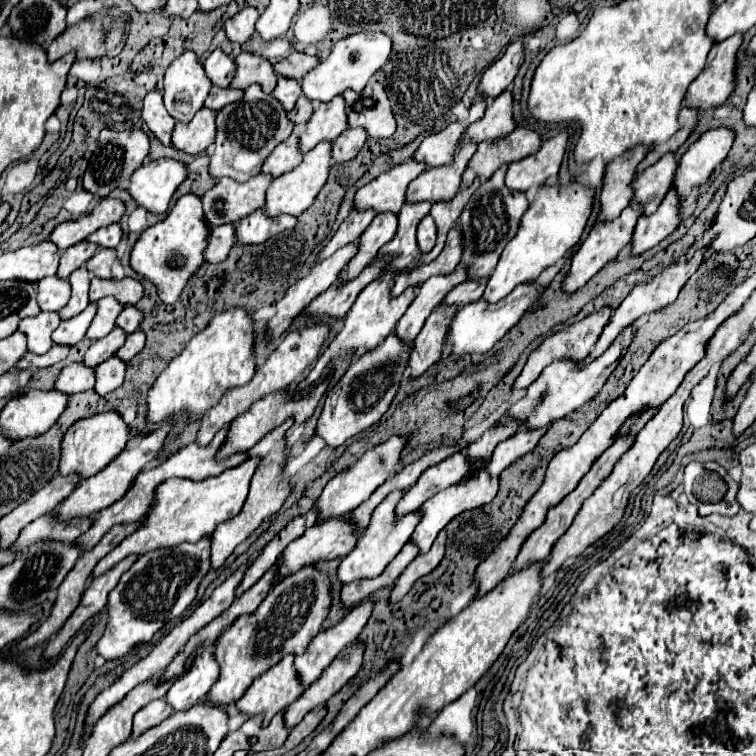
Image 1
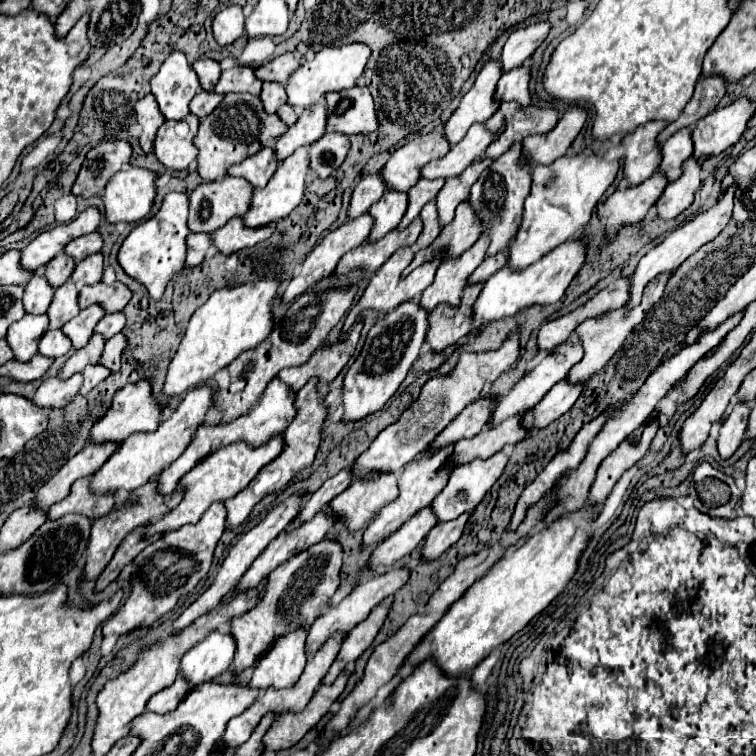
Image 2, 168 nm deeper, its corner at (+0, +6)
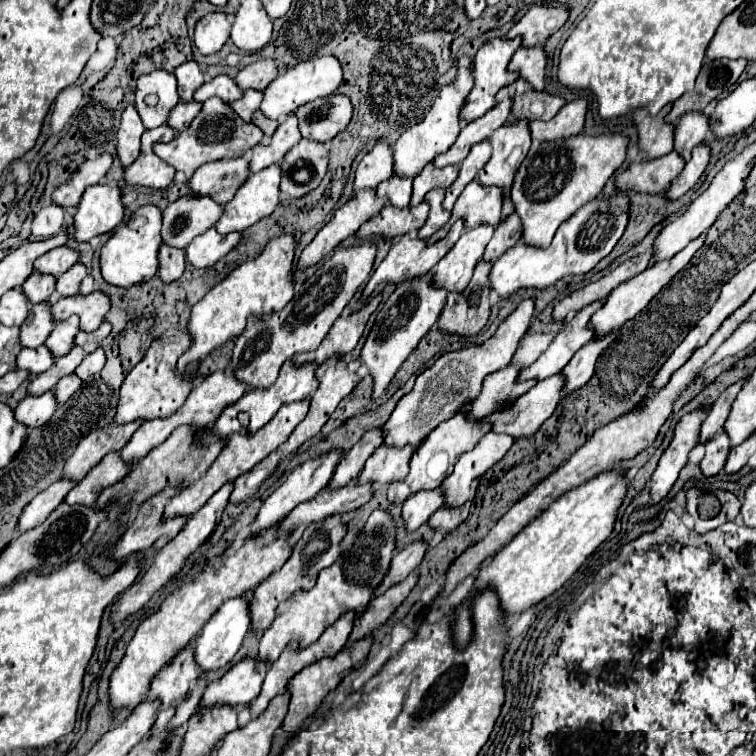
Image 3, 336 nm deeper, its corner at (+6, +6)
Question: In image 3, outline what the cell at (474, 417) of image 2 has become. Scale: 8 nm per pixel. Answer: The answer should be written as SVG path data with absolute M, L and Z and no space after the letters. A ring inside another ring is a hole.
M506 366L494 374L488 374L482 382L480 396L464 408L464 414L470 420L482 420L488 414L500 412L514 400L518 400L524 392L528 392L536 380L528 380L524 384L516 384L518 368L516 366Z

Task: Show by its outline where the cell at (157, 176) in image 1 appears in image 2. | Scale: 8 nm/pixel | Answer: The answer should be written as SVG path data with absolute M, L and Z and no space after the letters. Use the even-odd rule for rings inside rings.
M126 166L104 188L104 218L106 222L140 222L146 218L156 196L156 174L144 168Z

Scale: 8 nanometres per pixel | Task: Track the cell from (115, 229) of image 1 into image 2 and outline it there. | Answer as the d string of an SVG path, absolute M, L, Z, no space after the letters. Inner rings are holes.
M92 232L92 234L80 236L72 240L70 244L66 244L64 254L70 256L74 262L82 262L86 256L100 252L100 248L102 248L102 236L98 232Z

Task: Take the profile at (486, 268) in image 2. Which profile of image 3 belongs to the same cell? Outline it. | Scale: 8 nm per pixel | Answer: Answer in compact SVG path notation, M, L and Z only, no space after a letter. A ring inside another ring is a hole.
M516 214L508 216L506 222L500 222L492 240L488 242L482 260L484 262L494 262L498 260L506 250L510 250L512 246L518 244L518 240L522 238L522 226L520 226L520 218Z

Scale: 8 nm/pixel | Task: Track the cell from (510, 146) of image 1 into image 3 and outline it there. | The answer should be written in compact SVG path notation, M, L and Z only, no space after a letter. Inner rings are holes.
M516 80L514 84L502 88L496 94L496 100L500 102L504 98L512 100L510 120L550 120L564 106L564 98L536 92L526 84L526 80Z

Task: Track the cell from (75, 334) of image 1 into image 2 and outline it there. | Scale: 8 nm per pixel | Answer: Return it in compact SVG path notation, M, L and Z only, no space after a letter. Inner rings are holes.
M48 330L38 344L38 352L48 358L60 358L60 356L68 354L70 348L72 348L72 344L62 334L62 330Z

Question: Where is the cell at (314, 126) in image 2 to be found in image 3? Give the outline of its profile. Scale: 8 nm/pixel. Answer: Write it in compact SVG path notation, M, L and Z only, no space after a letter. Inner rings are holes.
M288 114L282 124L278 126L278 130L274 132L274 136L270 136L268 140L264 140L262 144L258 144L252 150L252 158L250 158L250 168L252 172L260 172L276 162L280 162L286 152L298 144L298 140L302 140L300 128L298 128L298 118L296 114Z

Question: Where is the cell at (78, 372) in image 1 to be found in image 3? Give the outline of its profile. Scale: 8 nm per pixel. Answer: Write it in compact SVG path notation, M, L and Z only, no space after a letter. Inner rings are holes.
M50 390L42 396L28 394L24 400L20 400L14 414L16 414L18 422L24 422L28 428L36 428L36 426L46 424L52 418L56 408L58 408L58 402L54 398L54 392Z

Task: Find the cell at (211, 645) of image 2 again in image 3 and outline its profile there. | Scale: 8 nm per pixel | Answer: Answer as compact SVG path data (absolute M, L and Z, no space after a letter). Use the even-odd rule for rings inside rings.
M246 592L246 596L240 596L238 600L228 600L228 604L222 604L222 608L206 622L202 632L194 638L194 660L202 672L224 668L238 652L246 632L250 630L248 600L250 600L250 592Z

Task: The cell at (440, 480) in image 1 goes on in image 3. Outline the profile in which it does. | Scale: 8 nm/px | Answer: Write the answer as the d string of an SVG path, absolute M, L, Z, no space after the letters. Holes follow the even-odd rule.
M550 376L538 382L530 392L520 396L510 408L504 412L494 412L482 420L482 424L490 424L496 434L510 434L512 438L532 436L556 410L560 402L562 376Z

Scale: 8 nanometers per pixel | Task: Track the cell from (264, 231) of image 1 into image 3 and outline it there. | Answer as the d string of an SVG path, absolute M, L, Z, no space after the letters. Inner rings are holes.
M210 228L204 234L196 236L186 246L186 258L196 268L214 266L220 258L224 258L230 250L234 250L240 240L242 240L242 234L240 232L234 232L234 234L224 236L216 228Z

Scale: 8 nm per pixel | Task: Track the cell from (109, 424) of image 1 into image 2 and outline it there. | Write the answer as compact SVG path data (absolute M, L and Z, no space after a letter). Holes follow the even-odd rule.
M140 380L136 384L126 384L124 388L120 388L116 392L112 408L108 410L108 414L92 426L90 440L92 442L122 442L134 432L154 432L160 424L160 418L162 418L162 408L156 402L156 398L152 396L150 380Z

